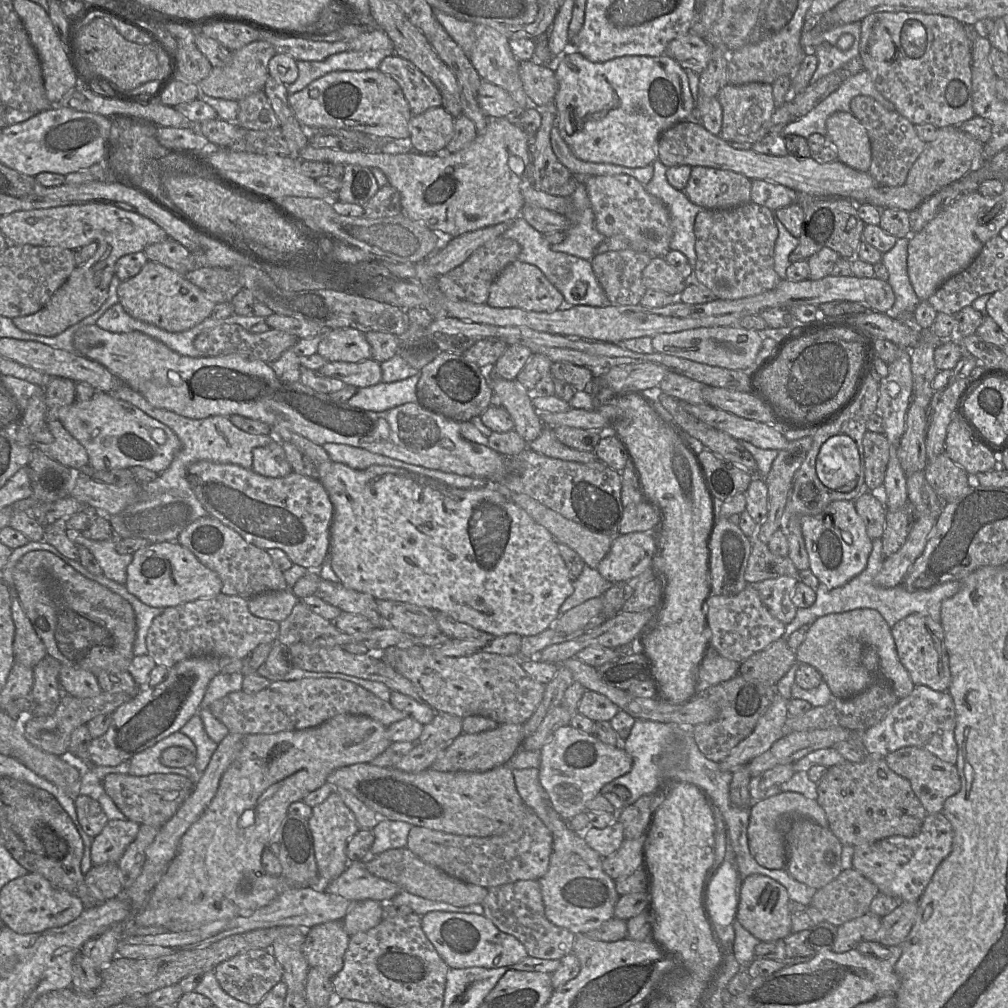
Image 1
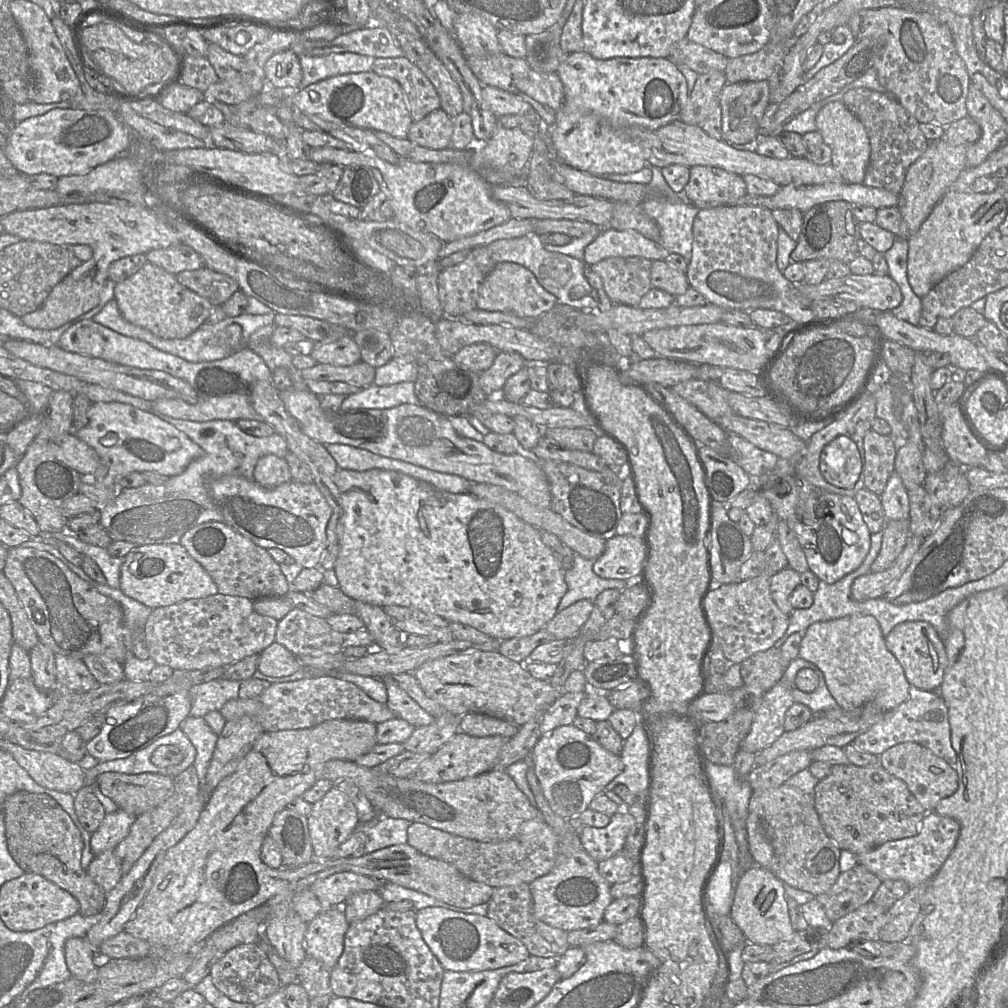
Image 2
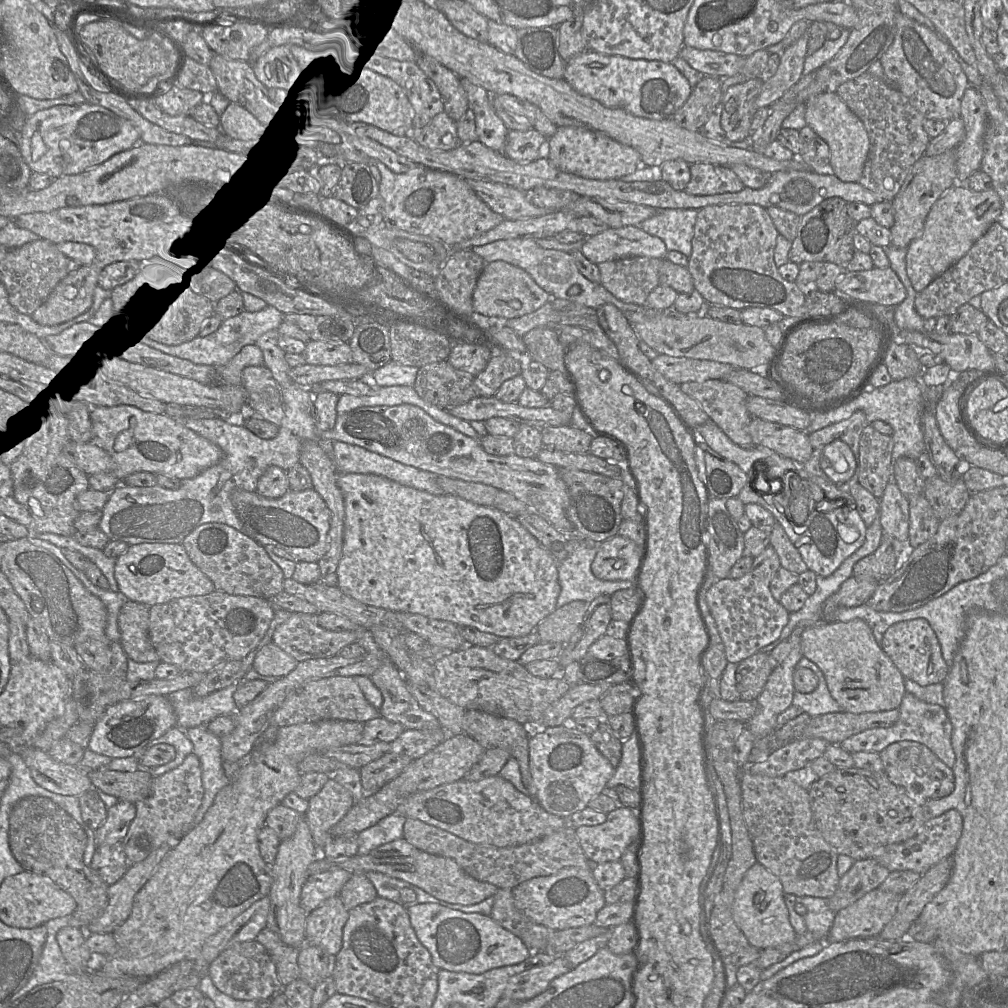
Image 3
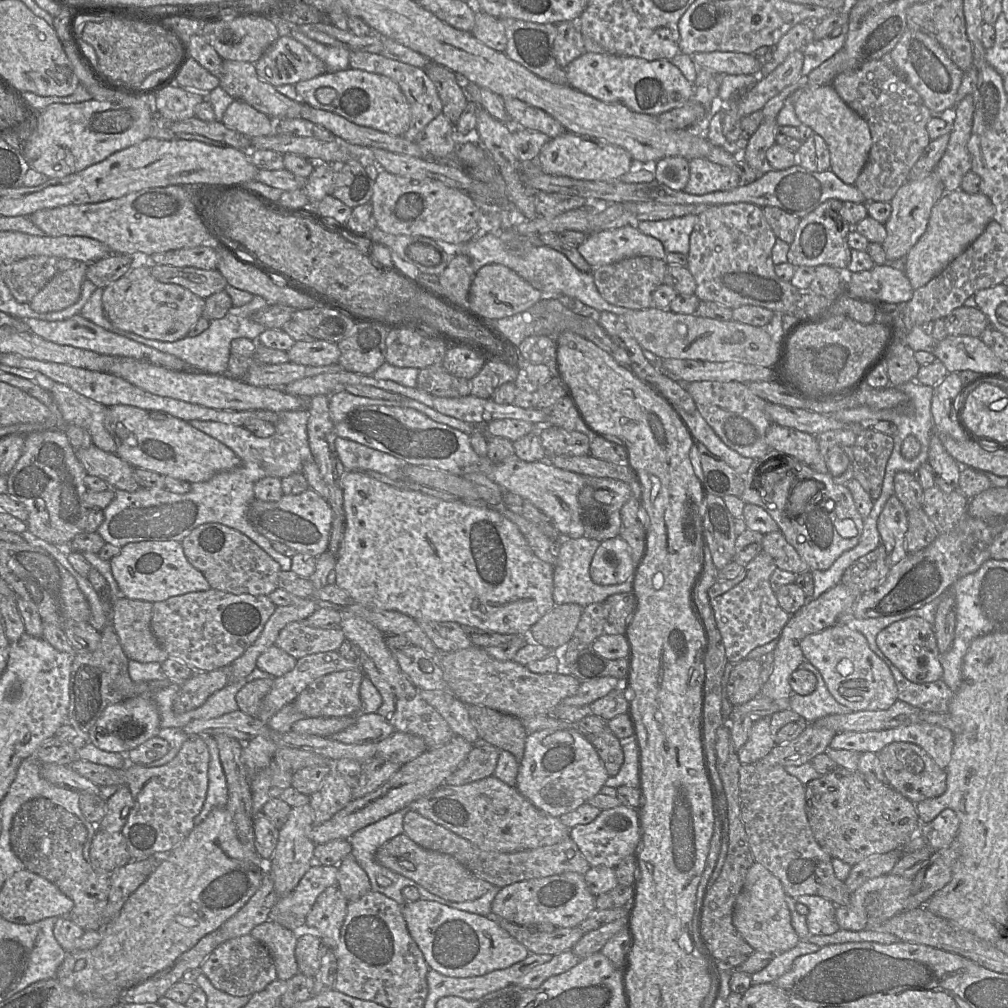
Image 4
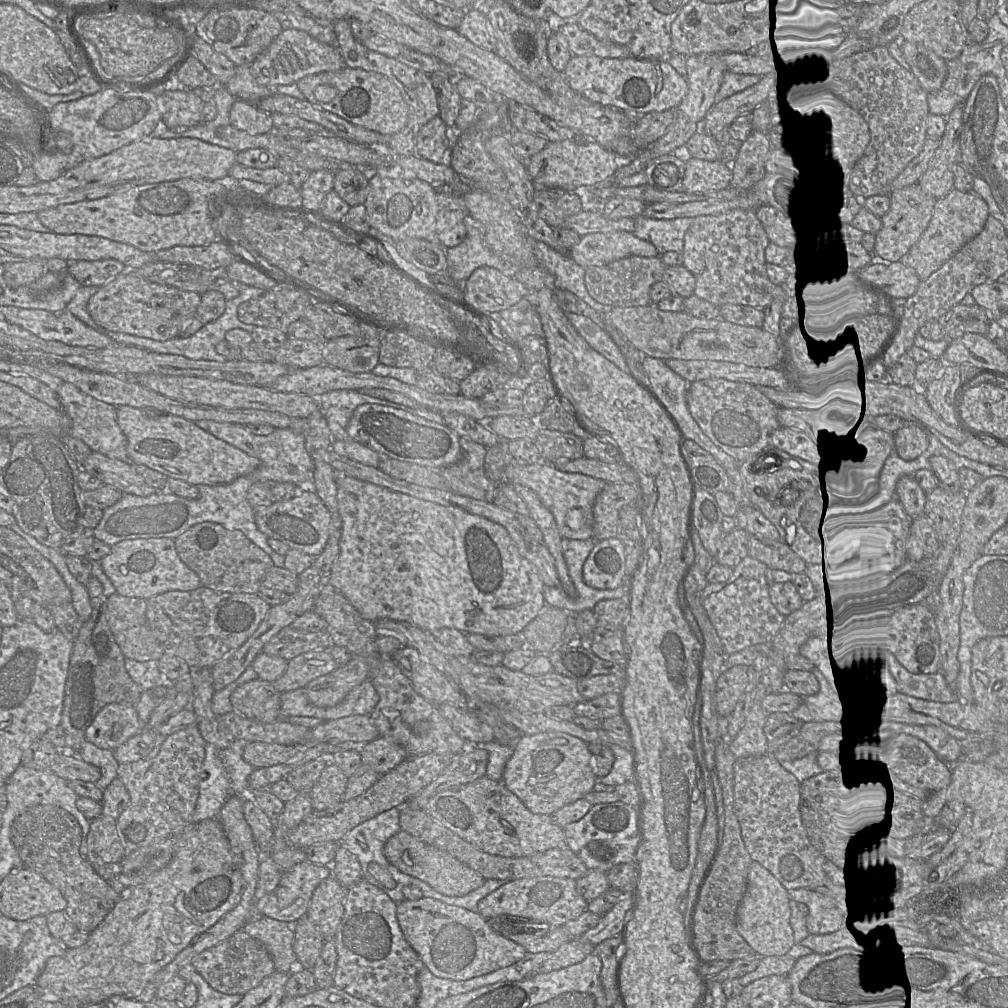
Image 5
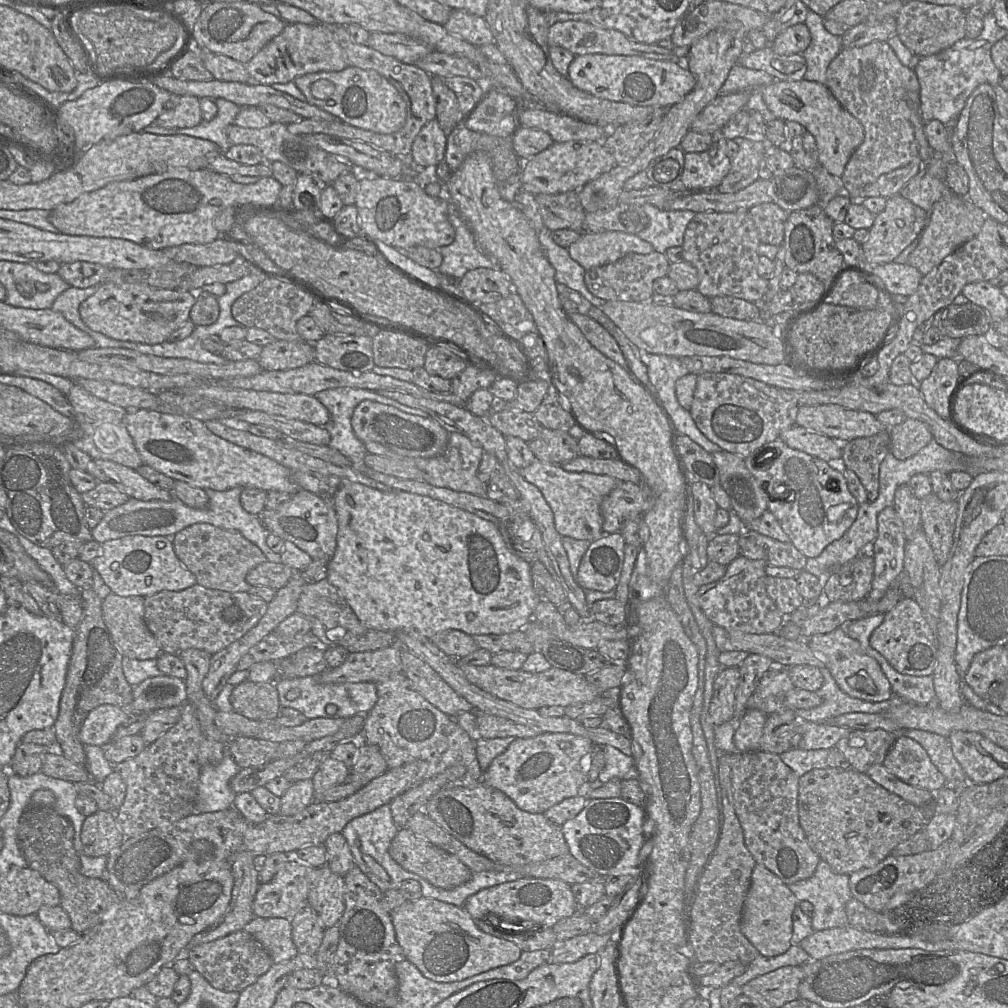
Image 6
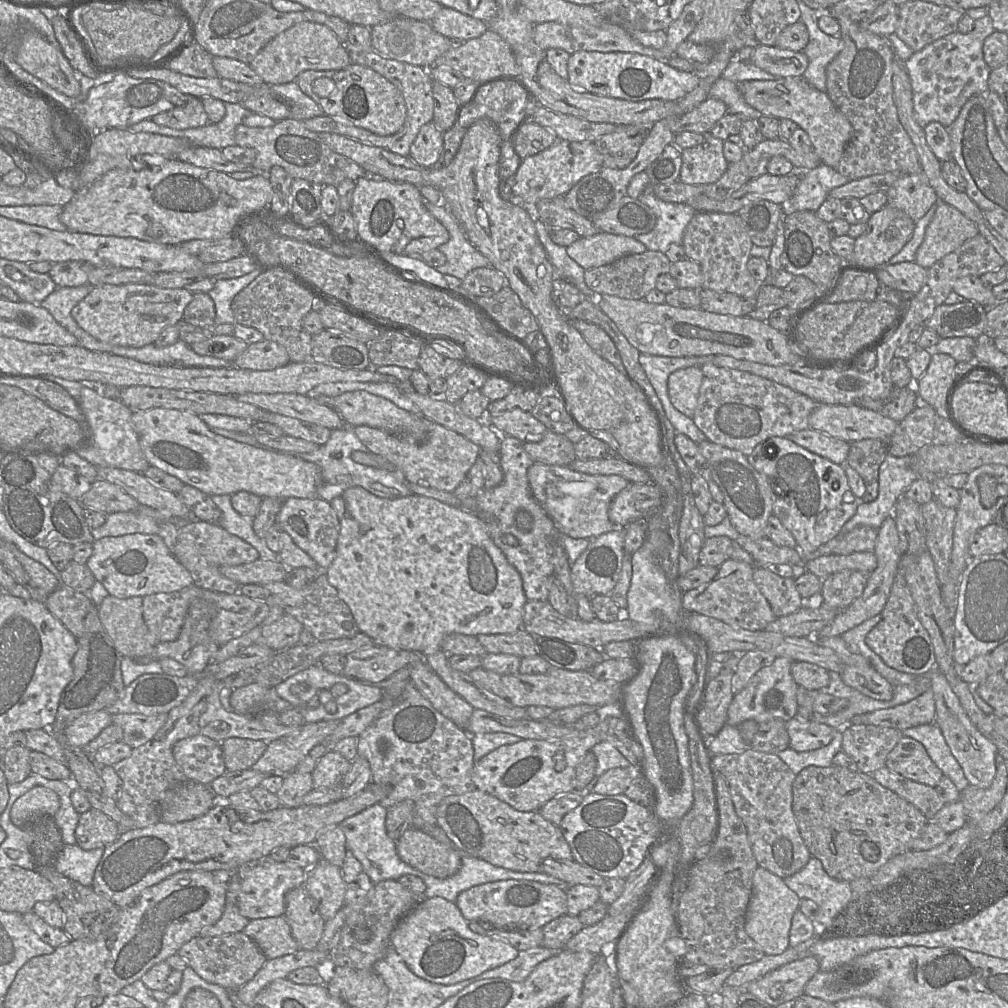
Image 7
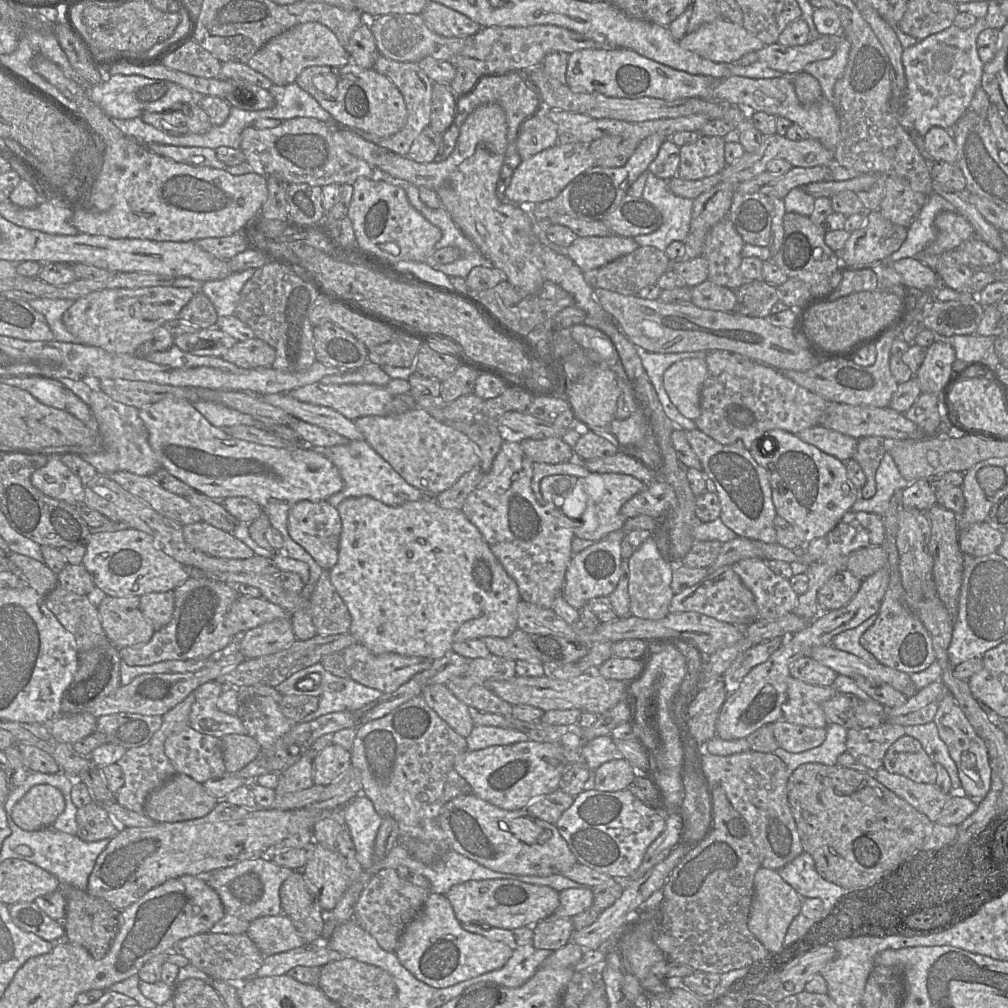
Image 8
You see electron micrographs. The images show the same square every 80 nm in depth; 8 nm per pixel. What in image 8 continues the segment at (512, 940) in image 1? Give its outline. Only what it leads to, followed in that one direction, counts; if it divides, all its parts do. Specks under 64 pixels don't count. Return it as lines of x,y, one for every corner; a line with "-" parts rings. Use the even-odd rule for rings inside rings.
430,893
422,909
403,931
395,954
416,979
434,988
447,988
500,969
513,951
503,942
490,941
464,930
445,895

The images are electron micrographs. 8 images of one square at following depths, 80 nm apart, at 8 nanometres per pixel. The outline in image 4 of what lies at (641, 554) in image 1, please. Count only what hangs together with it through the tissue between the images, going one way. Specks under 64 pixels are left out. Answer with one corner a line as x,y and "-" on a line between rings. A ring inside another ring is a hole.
617,536
600,542
592,558
589,574
595,584
610,586
630,580
635,569
628,544

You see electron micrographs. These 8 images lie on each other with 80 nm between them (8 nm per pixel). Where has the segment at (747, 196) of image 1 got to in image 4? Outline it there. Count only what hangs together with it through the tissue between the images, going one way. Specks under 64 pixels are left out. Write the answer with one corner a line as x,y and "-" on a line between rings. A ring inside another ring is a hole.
706,158
689,160
689,180
683,189
688,194
703,195
738,187
741,181
731,169

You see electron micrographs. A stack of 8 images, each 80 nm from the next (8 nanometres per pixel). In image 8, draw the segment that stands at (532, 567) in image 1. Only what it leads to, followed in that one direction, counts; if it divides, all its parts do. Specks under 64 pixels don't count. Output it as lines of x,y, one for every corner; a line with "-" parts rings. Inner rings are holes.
370,496
346,498
336,509
341,517
342,532
337,563
329,570
330,581
349,610
351,625
348,633
372,653
396,653
436,660
450,652
455,642
484,637
506,638
517,629
517,605
521,600
517,584
493,555
480,531
461,510
444,509
428,497
400,506
388,506

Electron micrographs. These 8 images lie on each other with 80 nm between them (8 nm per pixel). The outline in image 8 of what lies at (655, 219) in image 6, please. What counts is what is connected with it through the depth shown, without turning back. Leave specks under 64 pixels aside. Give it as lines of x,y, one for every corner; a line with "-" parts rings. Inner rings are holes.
648,171
642,198
654,205
662,215
662,224
650,234
633,239
639,246
652,246
663,252
673,241
684,241
690,227
693,200
673,194
668,181

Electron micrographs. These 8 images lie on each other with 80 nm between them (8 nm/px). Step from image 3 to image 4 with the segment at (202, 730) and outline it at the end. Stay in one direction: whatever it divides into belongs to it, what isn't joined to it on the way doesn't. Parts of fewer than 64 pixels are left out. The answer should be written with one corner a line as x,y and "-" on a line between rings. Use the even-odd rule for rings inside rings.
203,736
210,754
208,765
208,788
199,814
194,818
194,824
200,824
212,810
225,807
228,799
226,776
219,757
217,742
213,736

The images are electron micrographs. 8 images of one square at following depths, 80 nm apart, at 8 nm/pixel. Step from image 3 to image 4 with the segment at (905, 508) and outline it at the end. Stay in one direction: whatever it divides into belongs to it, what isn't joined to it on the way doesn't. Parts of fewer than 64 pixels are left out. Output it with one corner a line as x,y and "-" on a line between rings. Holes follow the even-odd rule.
895,494
885,503
877,522
877,528
884,545
890,566
901,562
908,554
905,537
908,529
908,515

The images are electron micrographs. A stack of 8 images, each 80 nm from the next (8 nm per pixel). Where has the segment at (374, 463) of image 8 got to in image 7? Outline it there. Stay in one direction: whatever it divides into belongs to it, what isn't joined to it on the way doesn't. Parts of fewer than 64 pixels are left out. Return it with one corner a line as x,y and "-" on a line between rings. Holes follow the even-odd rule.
345,424
342,428
331,430
328,442
320,446
315,452
293,455
298,455
302,459
319,466
322,473
322,482
317,489
317,497
328,502
340,496
346,489
356,486
362,487
378,497
387,499
395,499
412,494
408,487
408,482
397,470
389,471
357,463
352,459
354,451
371,453
355,434
354,427

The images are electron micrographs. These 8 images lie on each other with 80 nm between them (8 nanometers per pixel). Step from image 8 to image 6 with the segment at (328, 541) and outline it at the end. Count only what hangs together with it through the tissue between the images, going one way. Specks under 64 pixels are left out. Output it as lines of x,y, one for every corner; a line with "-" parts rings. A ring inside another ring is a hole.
298,490
289,501
275,510
265,509
259,516
270,533
294,543
314,560
330,561
333,557
337,547
338,518
330,498

